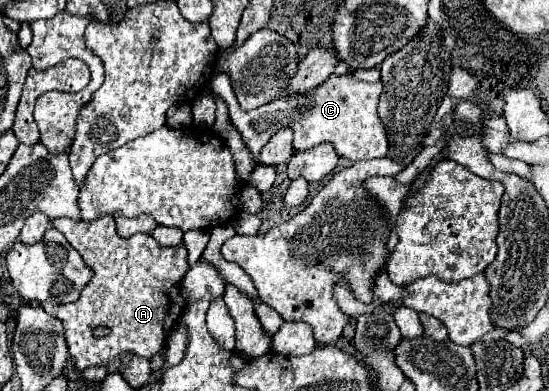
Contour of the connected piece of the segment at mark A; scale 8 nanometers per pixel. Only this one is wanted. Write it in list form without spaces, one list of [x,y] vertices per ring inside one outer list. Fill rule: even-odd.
[[[110,215],[96,221],[62,217],[54,219],[52,227],[66,235],[68,243],[94,271],[92,279],[82,289],[80,299],[68,305],[58,305],[56,309],[56,319],[64,323],[64,337],[76,369],[108,367],[108,373],[116,373],[124,353],[134,353],[146,359],[162,353],[172,327],[180,321],[186,305],[180,291],[180,283],[190,269],[186,247],[182,243],[162,247],[152,235],[144,233],[124,239],[116,233],[116,223]],[[100,325],[110,327],[110,333],[108,337],[96,339],[92,331]]]

